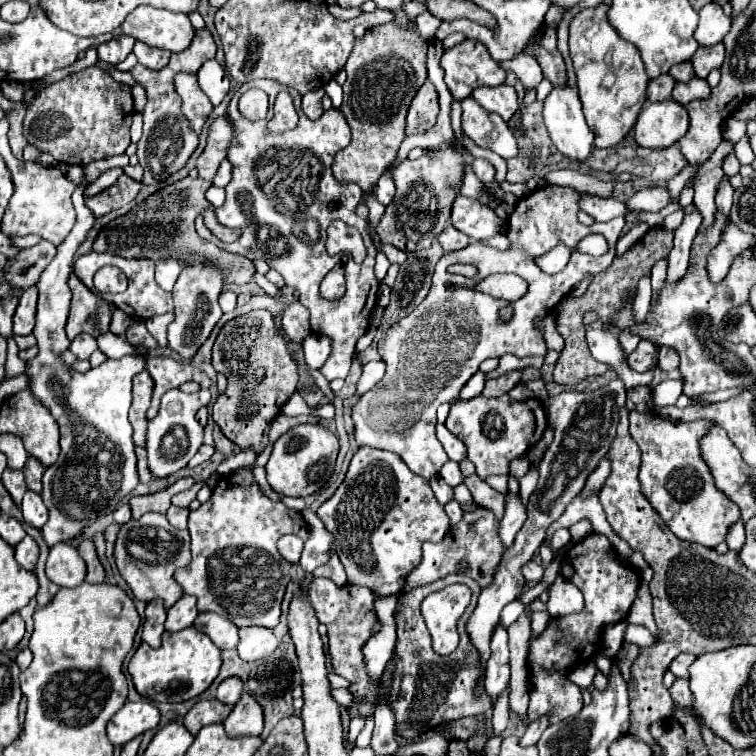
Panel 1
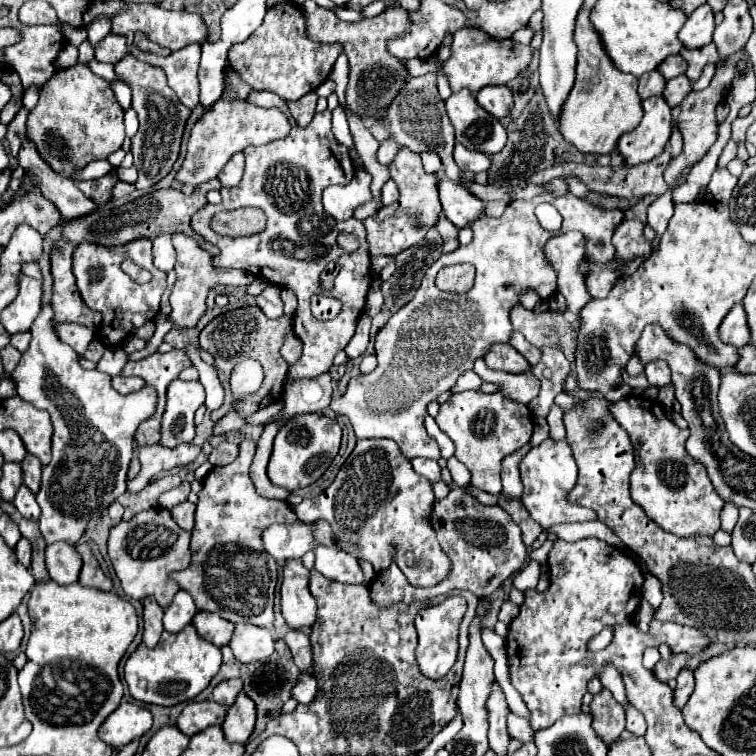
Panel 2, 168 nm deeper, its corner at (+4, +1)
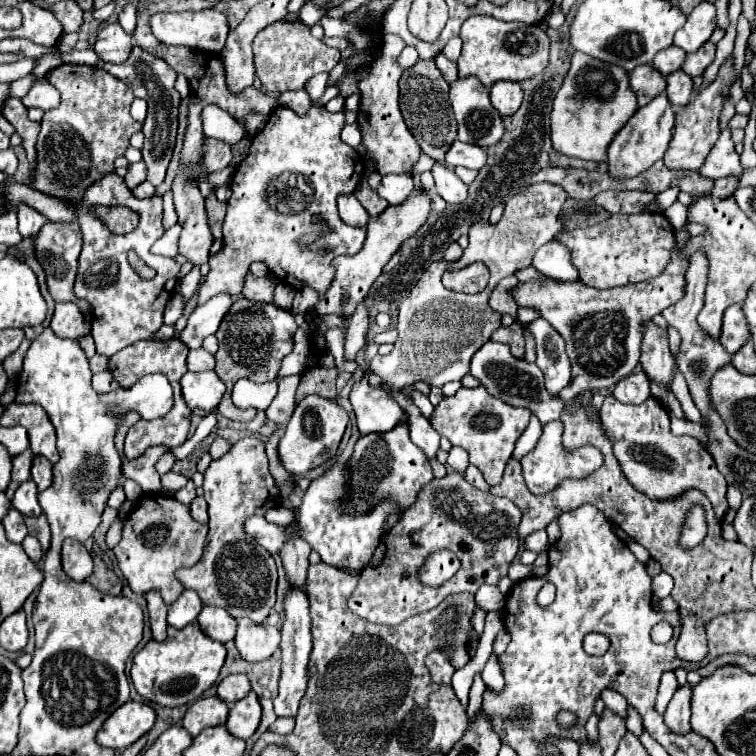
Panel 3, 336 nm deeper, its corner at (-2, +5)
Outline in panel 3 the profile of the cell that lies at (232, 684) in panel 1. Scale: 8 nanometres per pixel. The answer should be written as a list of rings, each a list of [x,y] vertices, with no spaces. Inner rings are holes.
[[[228,675],[218,685],[218,697],[228,705],[240,701],[250,691],[250,679],[246,675]]]

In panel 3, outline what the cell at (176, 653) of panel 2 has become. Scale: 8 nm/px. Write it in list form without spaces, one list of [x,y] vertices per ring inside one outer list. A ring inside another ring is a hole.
[[[190,623],[184,629],[168,627],[168,639],[162,643],[154,639],[148,641],[134,655],[130,675],[136,691],[144,699],[150,699],[164,707],[180,707],[196,701],[206,689],[214,685],[224,659],[226,647],[204,635],[198,623]]]

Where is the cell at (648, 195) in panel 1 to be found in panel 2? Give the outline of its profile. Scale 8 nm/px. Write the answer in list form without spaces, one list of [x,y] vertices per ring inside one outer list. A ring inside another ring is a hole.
[[[548,193],[534,197],[532,201],[512,201],[506,207],[506,213],[500,219],[490,219],[486,215],[480,215],[472,225],[472,241],[466,247],[458,247],[452,253],[444,253],[424,275],[416,295],[412,297],[412,301],[408,301],[404,307],[400,307],[390,319],[388,323],[378,331],[375,336],[374,348],[378,365],[372,373],[366,375],[358,375],[354,379],[350,379],[348,389],[342,397],[334,397],[332,399],[332,409],[336,413],[344,413],[358,439],[374,439],[374,437],[388,437],[394,439],[402,453],[408,459],[414,457],[436,457],[440,459],[440,451],[438,445],[432,437],[428,437],[426,429],[424,429],[424,415],[426,415],[426,405],[430,401],[434,401],[440,393],[448,391],[456,379],[474,367],[474,361],[478,357],[486,355],[486,349],[490,349],[490,345],[502,341],[508,343],[510,333],[512,333],[512,325],[510,325],[510,309],[518,303],[518,295],[524,289],[534,289],[540,299],[548,299],[550,295],[556,293],[556,273],[554,269],[550,269],[550,265],[546,265],[546,261],[542,261],[542,245],[552,237],[550,231],[542,229],[542,225],[538,223],[534,209],[540,203],[552,203],[558,213],[562,215],[562,227],[560,233],[566,231],[580,231],[586,233],[588,243],[586,243],[586,257],[582,261],[582,273],[586,273],[590,261],[594,259],[596,263],[606,263],[614,257],[614,245],[612,245],[612,229],[618,221],[622,221],[622,211],[612,209],[612,211],[604,211],[598,209],[590,203],[586,203],[584,199],[578,199],[576,195],[568,193],[564,197],[552,197]],[[460,261],[472,261],[476,267],[476,283],[468,293],[446,293],[446,291],[438,291],[438,287],[434,285],[434,277],[436,273],[442,269],[442,263],[460,263]]]

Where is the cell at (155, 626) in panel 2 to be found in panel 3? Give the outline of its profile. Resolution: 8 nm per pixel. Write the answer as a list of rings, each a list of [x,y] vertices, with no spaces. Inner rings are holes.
[[[148,591],[146,593],[146,601],[148,601],[148,613],[150,613],[150,625],[152,625],[152,637],[156,641],[164,641],[166,639],[166,629],[168,629],[168,621],[166,621],[166,603],[160,597],[160,591]]]

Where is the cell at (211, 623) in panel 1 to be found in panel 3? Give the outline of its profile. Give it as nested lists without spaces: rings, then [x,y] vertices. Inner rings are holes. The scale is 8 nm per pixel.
[[[204,607],[198,615],[198,623],[208,637],[220,643],[230,641],[236,635],[236,619],[220,607]]]

